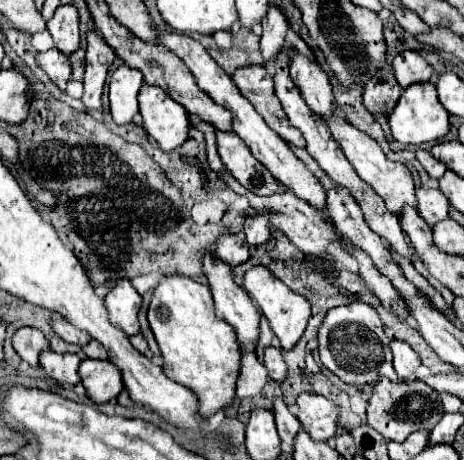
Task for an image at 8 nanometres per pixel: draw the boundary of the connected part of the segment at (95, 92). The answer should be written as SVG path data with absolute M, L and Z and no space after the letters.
M97 31L87 33L87 67L85 67L85 91L83 91L83 105L87 111L103 113L101 93L107 79L107 71L115 59L113 49L105 45L105 41L97 35Z

